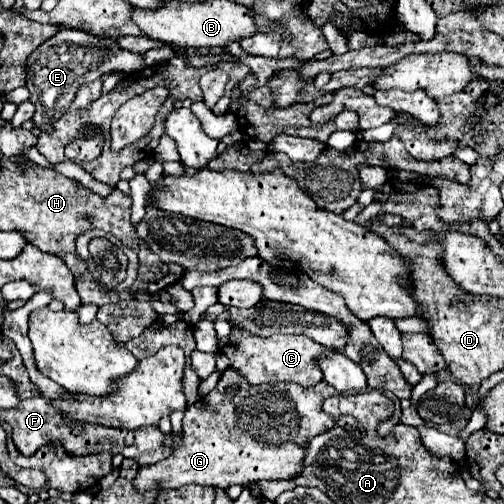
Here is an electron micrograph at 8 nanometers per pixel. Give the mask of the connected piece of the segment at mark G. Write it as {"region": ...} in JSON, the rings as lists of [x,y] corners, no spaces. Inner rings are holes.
{"region":[[[229,368],[223,372],[219,384],[205,398],[199,398],[195,404],[187,406],[183,416],[183,426],[187,426],[187,438],[181,448],[173,450],[171,456],[157,464],[139,466],[139,472],[133,480],[137,492],[149,490],[167,490],[181,488],[187,484],[199,486],[217,486],[227,488],[231,484],[249,484],[259,480],[289,480],[303,472],[305,450],[313,436],[319,436],[329,430],[329,416],[323,412],[321,404],[325,398],[337,394],[327,382],[319,382],[315,388],[299,388],[299,384],[283,382],[279,386],[251,386]],[[237,386],[237,394],[227,398],[227,392]]]}

